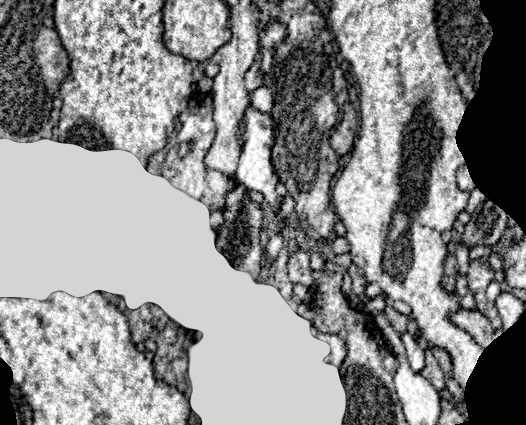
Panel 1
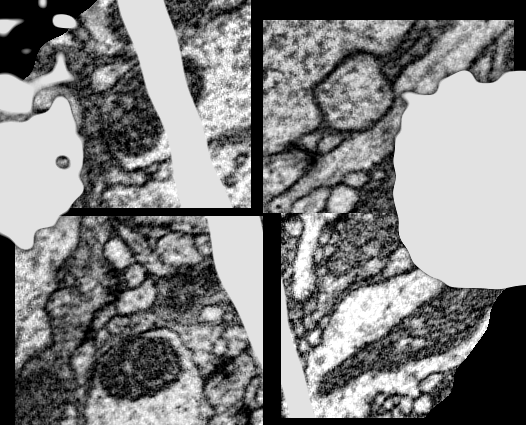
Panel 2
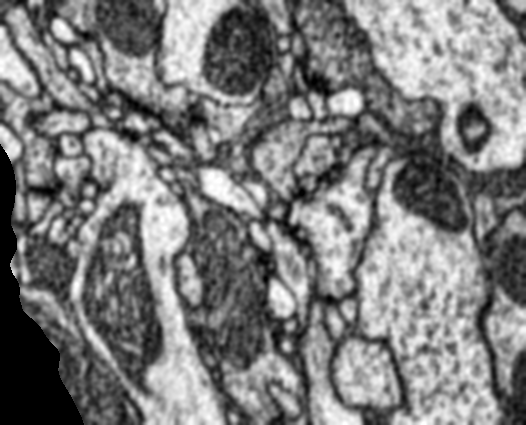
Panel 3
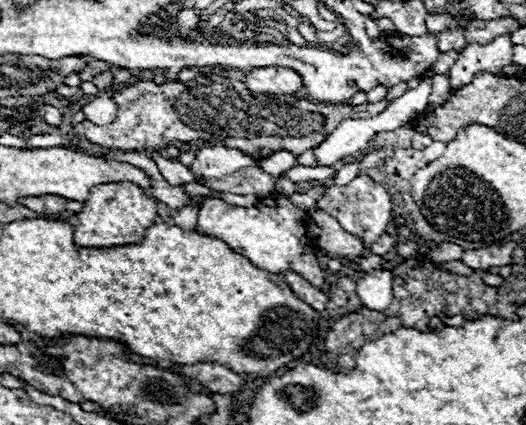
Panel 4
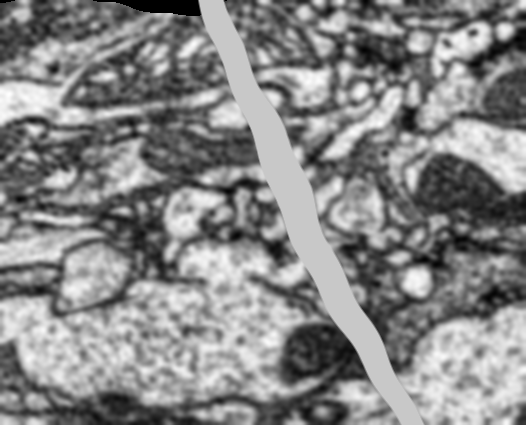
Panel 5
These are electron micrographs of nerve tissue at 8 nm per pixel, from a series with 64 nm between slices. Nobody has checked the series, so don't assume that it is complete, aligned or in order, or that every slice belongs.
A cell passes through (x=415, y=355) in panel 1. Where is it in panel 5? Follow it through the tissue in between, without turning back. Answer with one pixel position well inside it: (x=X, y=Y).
(x=505, y=32)

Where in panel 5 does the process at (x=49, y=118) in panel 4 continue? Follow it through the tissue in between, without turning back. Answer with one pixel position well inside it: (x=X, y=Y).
(x=60, y=178)

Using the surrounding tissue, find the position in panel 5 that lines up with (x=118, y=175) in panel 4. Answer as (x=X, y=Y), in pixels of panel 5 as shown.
(x=91, y=234)

